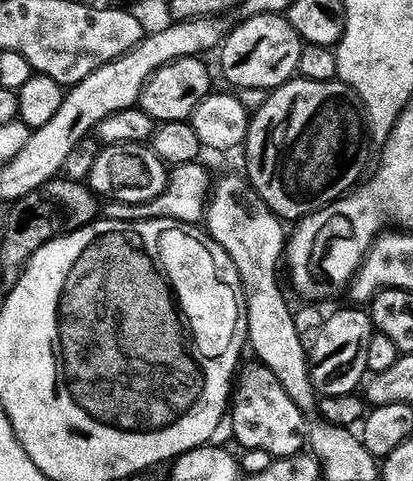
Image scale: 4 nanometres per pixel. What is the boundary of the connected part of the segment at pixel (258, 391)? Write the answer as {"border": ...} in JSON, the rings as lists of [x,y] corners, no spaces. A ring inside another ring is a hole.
{"border":[[[257,360],[248,362],[241,367],[232,390],[235,440],[246,450],[259,450],[267,454],[270,460],[303,453],[308,442],[307,415],[295,404],[292,396],[284,392],[284,384],[276,380],[264,363]]]}

